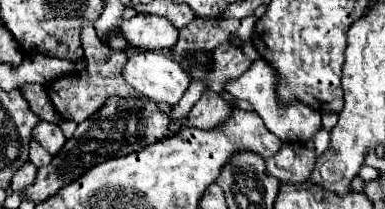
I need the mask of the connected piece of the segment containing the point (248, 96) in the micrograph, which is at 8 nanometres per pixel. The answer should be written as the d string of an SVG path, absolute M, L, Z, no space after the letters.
M257 59L251 63L251 67L237 79L237 81L231 81L225 91L229 91L231 95L235 95L237 99L245 99L253 105L253 109L261 115L261 119L265 121L267 129L271 133L275 133L283 143L307 143L315 137L315 133L319 129L323 129L321 125L321 113L317 113L315 109L307 107L307 105L301 105L301 103L293 103L289 107L281 107L279 101L277 101L277 95L275 95L275 85L277 85L277 77L273 73L273 67L269 63L265 63L265 59Z

